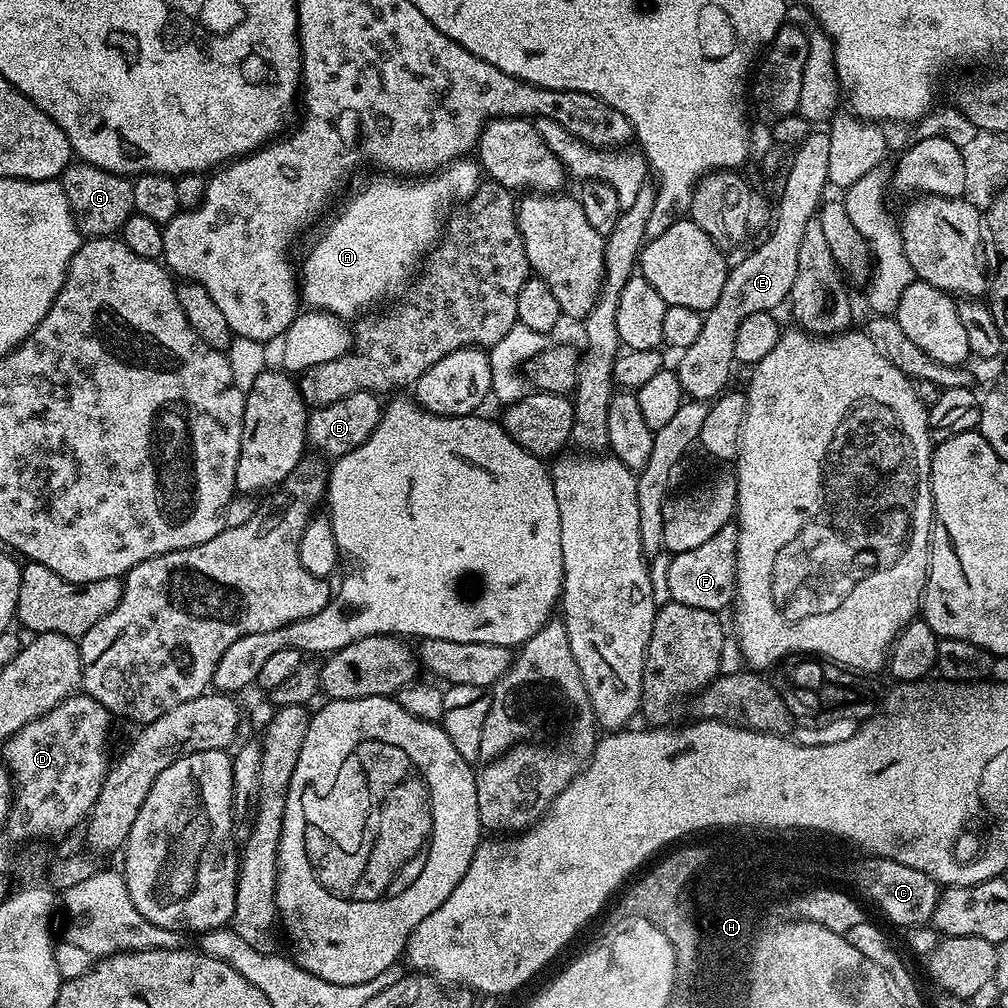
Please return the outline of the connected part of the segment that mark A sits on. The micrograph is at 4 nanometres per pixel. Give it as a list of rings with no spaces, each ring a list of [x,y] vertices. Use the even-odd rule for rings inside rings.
[[[472,158],[454,160],[440,171],[423,178],[397,178],[391,174],[380,174],[373,184],[358,189],[337,210],[336,217],[325,226],[324,233],[305,254],[304,265],[298,268],[298,287],[303,303],[309,309],[324,309],[341,318],[356,318],[365,310],[375,309],[372,307],[379,300],[400,291],[404,283],[406,286],[413,279],[422,261],[436,247],[436,241],[446,227],[449,212],[470,199],[481,183],[482,169]]]

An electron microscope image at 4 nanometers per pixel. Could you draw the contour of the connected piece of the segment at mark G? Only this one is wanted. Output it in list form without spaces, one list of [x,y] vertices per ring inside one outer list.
[[[72,162],[64,169],[59,182],[72,207],[76,226],[85,237],[116,236],[125,222],[134,215],[134,194],[129,177],[119,176],[83,162]]]

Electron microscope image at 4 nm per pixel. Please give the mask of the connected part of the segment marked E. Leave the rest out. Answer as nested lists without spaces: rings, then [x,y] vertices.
[[[822,128],[809,131],[807,138],[795,149],[788,181],[776,200],[778,206],[774,218],[774,228],[770,236],[754,252],[729,269],[726,283],[722,288],[722,295],[711,310],[705,313],[702,331],[698,334],[697,341],[681,351],[675,374],[689,399],[710,402],[721,395],[727,389],[728,385],[726,384],[732,368],[734,369],[736,359],[734,354],[735,335],[743,319],[748,318],[752,313],[775,311],[776,306],[781,303],[784,304],[789,299],[791,288],[796,280],[800,243],[802,243],[806,228],[815,217],[823,201],[822,194],[825,188],[828,188],[829,136],[829,131]]]

